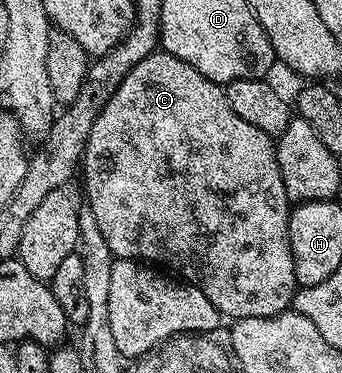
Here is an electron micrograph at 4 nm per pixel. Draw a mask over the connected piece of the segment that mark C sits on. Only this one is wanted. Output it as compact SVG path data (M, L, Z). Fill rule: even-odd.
M164 50L152 52L150 56L143 58L143 62L139 62L139 66L135 66L135 70L131 70L131 74L123 78L119 90L111 94L107 106L103 106L99 118L95 118L91 134L85 143L83 172L84 168L85 196L89 199L87 207L95 216L99 230L102 231L103 238L106 239L107 246L116 259L152 262L154 265L166 264L167 267L174 268L178 272L176 275L184 283L191 284L203 290L203 294L207 294L211 306L215 306L222 317L233 316L234 321L277 316L292 305L294 293L297 292L299 285L289 245L291 201L283 186L274 137L268 136L251 122L243 122L243 118L239 118L239 114L231 110L224 87L199 74L195 66L187 66L187 62L175 58Z

